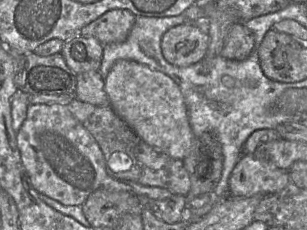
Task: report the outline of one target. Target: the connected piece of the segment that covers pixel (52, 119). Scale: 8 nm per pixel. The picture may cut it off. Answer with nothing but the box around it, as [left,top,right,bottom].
[16,104,173,205]

